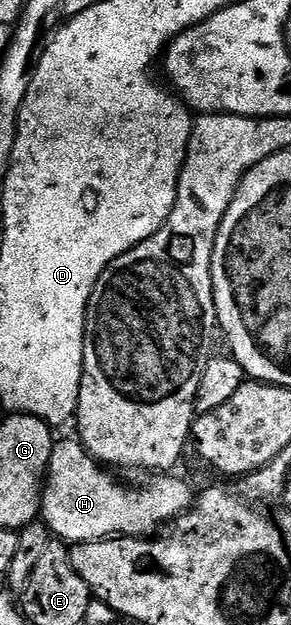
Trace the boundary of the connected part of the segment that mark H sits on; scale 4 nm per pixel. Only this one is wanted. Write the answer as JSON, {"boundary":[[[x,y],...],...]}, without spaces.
{"boundary":[[[74,437],[64,442],[56,441],[51,448],[51,459],[47,469],[47,481],[43,487],[43,504],[41,518],[46,523],[50,533],[56,539],[67,544],[76,542],[93,542],[101,538],[146,538],[160,533],[168,524],[186,514],[193,505],[193,493],[187,482],[171,476],[155,476],[148,486],[126,486],[114,478],[110,469],[104,468],[96,462],[82,442]]]}

